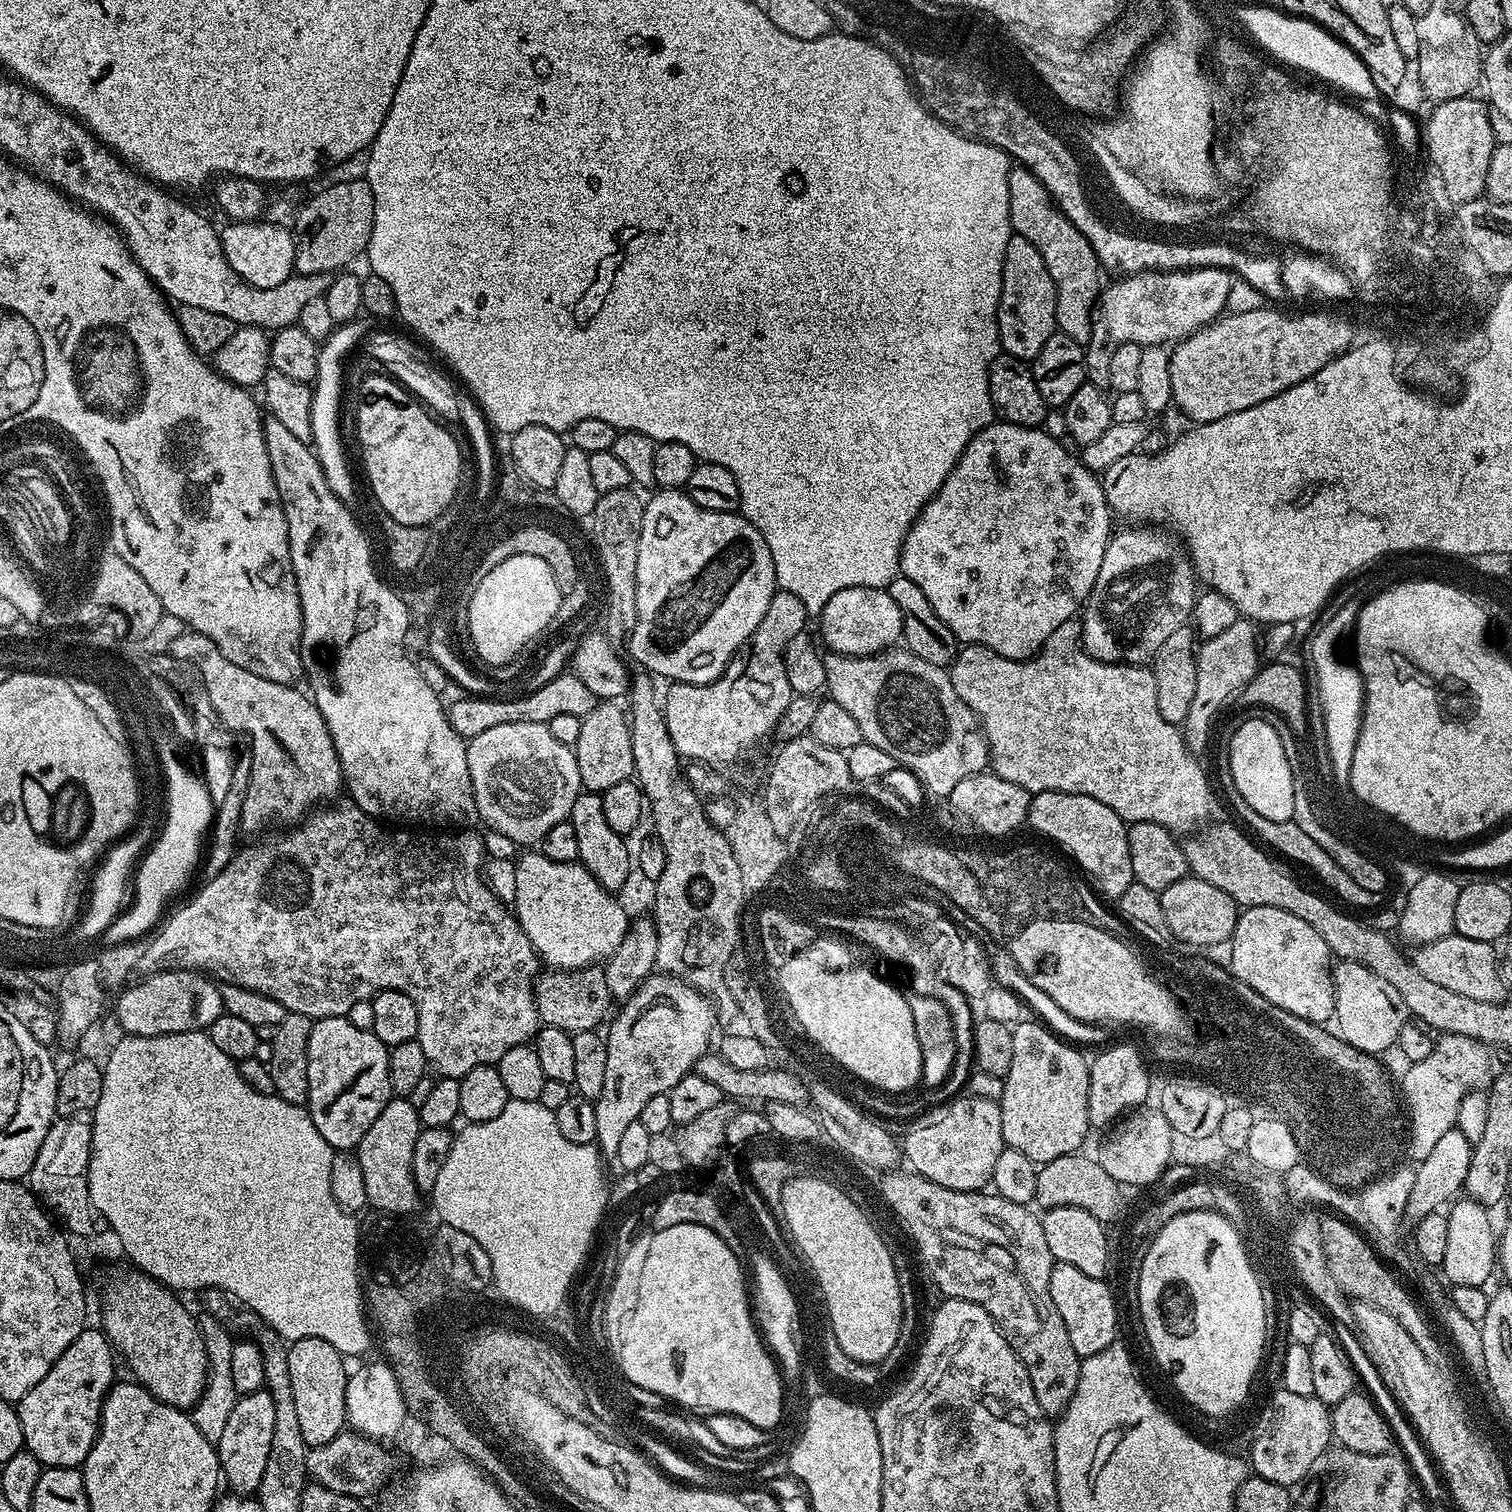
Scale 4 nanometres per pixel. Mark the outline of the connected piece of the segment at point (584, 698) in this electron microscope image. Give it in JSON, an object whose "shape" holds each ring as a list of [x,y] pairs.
{"shape":[[[565,670],[553,681],[540,685],[538,689],[529,691],[527,694],[517,695],[517,700],[492,700],[491,695],[473,696],[465,695],[463,698],[451,701],[447,705],[448,721],[458,734],[465,738],[471,738],[482,734],[482,730],[490,730],[493,726],[502,726],[506,722],[538,722],[539,724],[548,724],[550,718],[558,714],[574,714],[583,717],[590,714],[598,703],[597,698],[590,692],[580,679],[576,677],[575,672]]]}

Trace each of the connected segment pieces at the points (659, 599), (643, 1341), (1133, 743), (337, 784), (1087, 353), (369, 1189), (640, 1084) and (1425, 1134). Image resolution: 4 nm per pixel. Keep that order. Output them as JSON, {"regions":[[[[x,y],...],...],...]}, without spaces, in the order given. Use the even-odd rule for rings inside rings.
{"regions":[[[[666,488],[653,491],[652,497],[647,497],[642,518],[642,534],[638,542],[638,570],[636,571],[636,625],[632,628],[630,643],[632,656],[640,663],[641,669],[647,670],[653,677],[665,676],[668,682],[681,684],[709,684],[714,682],[725,670],[728,663],[735,658],[736,653],[744,647],[746,641],[758,630],[758,622],[770,607],[770,598],[778,591],[774,558],[770,554],[770,546],[766,546],[766,538],[739,511],[715,512],[698,506],[688,496],[687,491]]],[[[670,1226],[670,1230],[653,1231],[647,1239],[652,1243],[652,1252],[648,1252],[648,1264],[644,1264],[644,1284],[640,1284],[640,1308],[636,1308],[636,1320],[632,1320],[632,1328],[628,1328],[628,1344],[624,1344],[624,1365],[619,1368],[620,1372],[634,1386],[652,1391],[665,1401],[673,1400],[684,1407],[680,1407],[681,1409],[701,1408],[704,1414],[725,1412],[740,1415],[744,1419],[756,1416],[754,1422],[762,1420],[762,1414],[772,1404],[772,1382],[777,1382],[781,1378],[781,1369],[772,1352],[766,1347],[758,1331],[757,1321],[752,1321],[752,1312],[748,1309],[750,1288],[748,1284],[748,1288],[744,1285],[744,1272],[740,1269],[741,1257],[734,1251],[733,1245],[722,1242],[722,1238],[706,1230],[706,1226]]],[[[1075,619],[1062,622],[1062,626],[1058,626],[1058,630],[1050,634],[1048,643],[1044,645],[1042,651],[1031,660],[1002,658],[1002,654],[994,654],[994,650],[977,644],[961,647],[956,661],[950,665],[950,675],[954,682],[954,690],[958,690],[958,698],[962,698],[962,702],[966,702],[966,706],[970,706],[970,710],[974,710],[974,714],[980,720],[984,736],[988,739],[988,759],[991,771],[997,776],[1006,778],[1008,782],[1014,782],[1014,786],[1022,786],[1030,794],[1038,792],[1082,794],[1086,798],[1094,798],[1102,802],[1102,806],[1110,806],[1110,810],[1114,810],[1114,814],[1118,814],[1118,818],[1122,818],[1127,825],[1154,822],[1173,834],[1181,834],[1180,832],[1188,834],[1197,826],[1209,823],[1208,811],[1212,808],[1212,792],[1208,789],[1209,773],[1205,765],[1201,761],[1200,765],[1196,761],[1199,759],[1188,749],[1183,731],[1177,725],[1166,722],[1166,718],[1162,718],[1162,710],[1158,710],[1158,682],[1155,671],[1142,664],[1107,664],[1094,658],[1084,648],[1082,628]]],[[[191,630],[184,631],[182,638],[174,641],[171,655],[184,660],[200,673],[206,693],[209,694],[213,709],[220,716],[223,727],[236,734],[245,732],[252,739],[252,769],[242,802],[241,833],[256,832],[267,820],[281,820],[284,826],[291,825],[303,820],[321,802],[332,802],[339,797],[336,795],[344,788],[342,766],[338,762],[330,730],[311,695],[304,693],[303,696],[298,690],[299,687],[291,684],[279,684],[270,682],[270,678],[258,678],[258,674],[230,662],[230,658],[226,658],[226,654],[222,654],[222,650],[218,650],[218,646],[210,642],[210,638]]],[[[1190,268],[1188,271],[1145,271],[1121,275],[1112,285],[1101,291],[1096,311],[1092,318],[1090,338],[1084,349],[1084,365],[1088,371],[1087,383],[1107,389],[1110,382],[1110,358],[1118,346],[1127,344],[1175,345],[1177,342],[1202,330],[1225,315],[1228,291],[1232,285],[1233,273],[1225,268]]],[[[392,1098],[387,1106],[374,1118],[370,1130],[362,1134],[362,1142],[354,1149],[356,1160],[360,1163],[360,1180],[364,1183],[364,1196],[380,1214],[396,1215],[399,1211],[409,1214],[415,1211],[422,1200],[416,1189],[412,1163],[414,1162],[414,1142],[422,1125],[420,1110],[413,1106],[411,1099]]],[[[653,974],[647,980],[643,980],[636,991],[619,1005],[620,1013],[611,1017],[607,1025],[606,1039],[606,1078],[602,1085],[602,1094],[594,1101],[596,1122],[596,1139],[594,1141],[600,1149],[600,1155],[604,1158],[615,1158],[618,1154],[618,1142],[622,1139],[624,1131],[630,1126],[630,1122],[640,1119],[642,1109],[646,1102],[663,1092],[669,1092],[682,1078],[689,1075],[710,1050],[708,1044],[712,1040],[712,1027],[716,1024],[717,1013],[702,1012],[702,1008],[672,1008],[672,1006],[702,1006],[700,999],[705,993],[699,992],[694,986],[690,986],[685,980],[679,980],[676,976]]],[[[1441,1035],[1432,1045],[1432,1052],[1428,1057],[1422,1058],[1422,1062],[1408,1064],[1408,1073],[1404,1076],[1404,1088],[1402,1084],[1402,1100],[1408,1103],[1408,1112],[1412,1115],[1412,1137],[1406,1140],[1406,1152],[1413,1156],[1413,1161],[1419,1162],[1434,1150],[1438,1138],[1456,1127],[1459,1107],[1463,1099],[1472,1092],[1483,1089],[1489,1083],[1490,1073],[1493,1071],[1492,1060],[1488,1057],[1489,1045],[1474,1038],[1465,1036]]]]}

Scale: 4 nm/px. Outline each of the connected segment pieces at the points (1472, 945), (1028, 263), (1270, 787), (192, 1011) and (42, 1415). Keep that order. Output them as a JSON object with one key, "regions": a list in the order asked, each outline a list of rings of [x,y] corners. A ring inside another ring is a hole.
{"regions":[[[[1450,935],[1432,940],[1429,944],[1419,945],[1415,950],[1414,963],[1425,978],[1437,986],[1446,986],[1454,994],[1462,994],[1462,998],[1474,998],[1474,1002],[1490,1002],[1498,1004],[1504,999],[1506,989],[1500,977],[1500,968],[1496,965],[1498,952],[1492,944],[1478,942],[1474,938]]],[[[1013,234],[1006,242],[1006,254],[1002,266],[1002,290],[996,315],[1000,331],[1000,346],[1007,355],[1027,360],[1036,359],[1038,350],[1046,346],[1046,338],[1056,331],[1056,287],[1042,254],[1034,250],[1034,242],[1025,236]]],[[[1266,718],[1241,719],[1238,724],[1236,733],[1231,733],[1226,745],[1234,786],[1238,786],[1242,798],[1246,798],[1246,803],[1262,814],[1262,818],[1270,818],[1270,822],[1276,823],[1291,821],[1294,814],[1294,774],[1286,750],[1282,750],[1278,730],[1274,730]]],[[[170,968],[167,972],[150,972],[147,973],[137,984],[134,982],[129,983],[127,987],[123,989],[115,997],[116,1000],[116,1020],[118,1023],[124,1027],[123,1031],[130,1036],[161,1036],[162,1034],[186,1034],[187,1032],[202,1032],[207,1030],[213,1022],[218,1019],[218,1017],[225,1015],[224,1002],[222,1000],[222,994],[220,993],[221,985],[219,983],[215,984],[215,979],[209,978],[207,975],[201,974],[199,972],[188,972],[185,968]]],[[[85,1327],[84,1332],[78,1334],[70,1346],[66,1346],[62,1358],[50,1366],[46,1378],[42,1378],[42,1382],[38,1382],[38,1386],[34,1386],[34,1390],[30,1390],[30,1394],[26,1394],[15,1405],[24,1435],[24,1448],[34,1454],[34,1458],[38,1458],[44,1468],[80,1468],[83,1465],[96,1440],[96,1433],[100,1430],[100,1412],[104,1409],[104,1399],[117,1379],[115,1359],[117,1357],[113,1346],[103,1331],[99,1327]]]]}

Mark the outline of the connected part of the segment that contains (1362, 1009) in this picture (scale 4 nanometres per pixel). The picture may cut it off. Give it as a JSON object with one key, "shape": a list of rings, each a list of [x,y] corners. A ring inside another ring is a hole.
{"shape":[[[1341,960],[1332,969],[1334,982],[1334,1028],[1350,1046],[1363,1052],[1381,1054],[1395,1045],[1402,1026],[1409,1023],[1410,1013],[1402,998],[1386,978],[1378,978],[1374,970],[1362,962]],[[1336,1024],[1336,1025],[1335,1025]]]}

